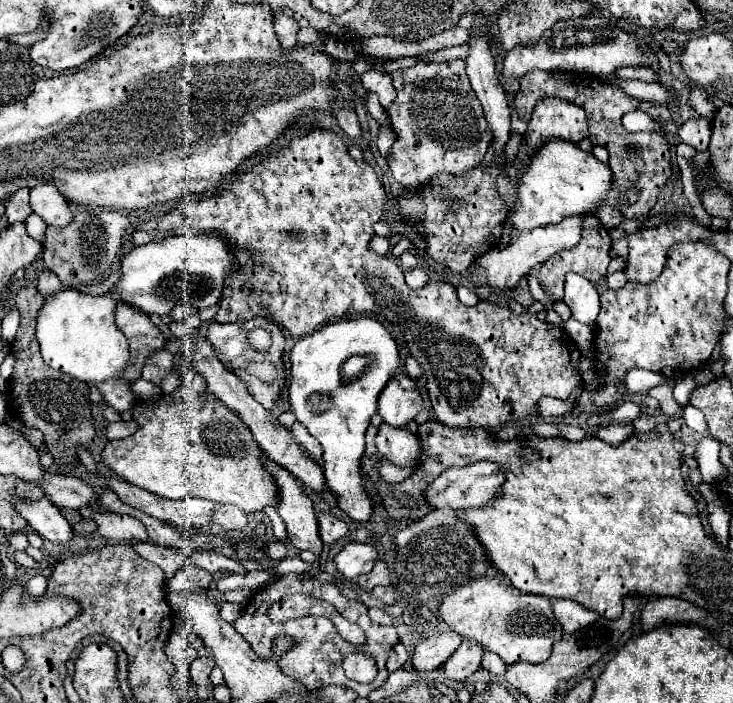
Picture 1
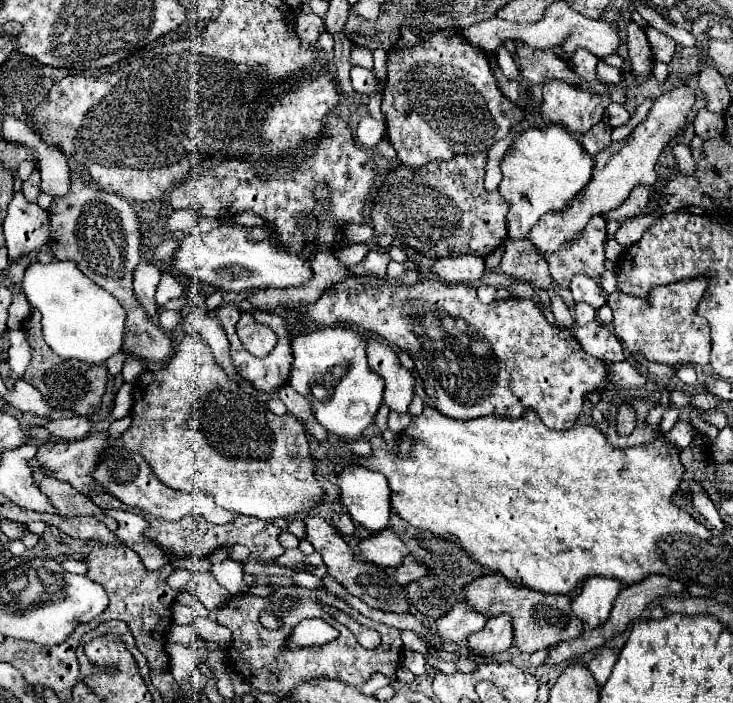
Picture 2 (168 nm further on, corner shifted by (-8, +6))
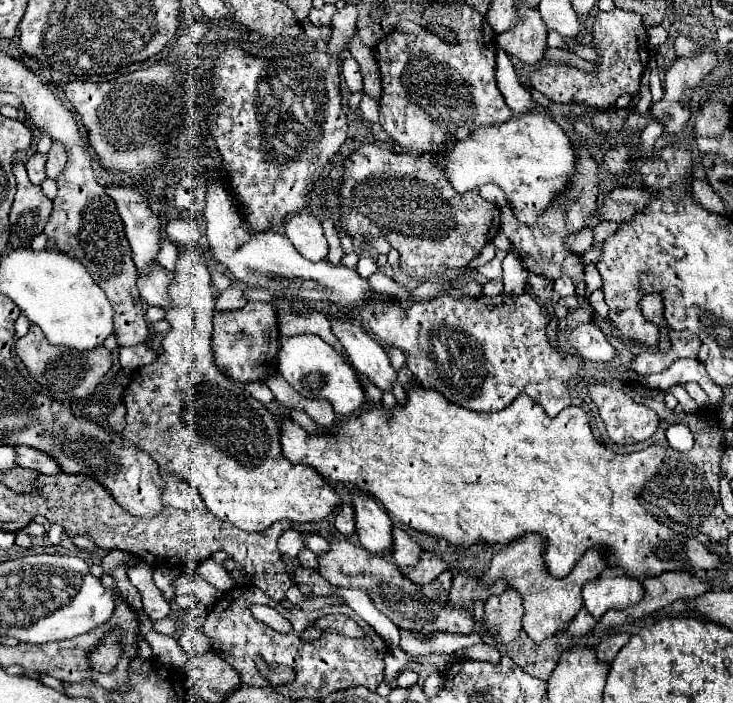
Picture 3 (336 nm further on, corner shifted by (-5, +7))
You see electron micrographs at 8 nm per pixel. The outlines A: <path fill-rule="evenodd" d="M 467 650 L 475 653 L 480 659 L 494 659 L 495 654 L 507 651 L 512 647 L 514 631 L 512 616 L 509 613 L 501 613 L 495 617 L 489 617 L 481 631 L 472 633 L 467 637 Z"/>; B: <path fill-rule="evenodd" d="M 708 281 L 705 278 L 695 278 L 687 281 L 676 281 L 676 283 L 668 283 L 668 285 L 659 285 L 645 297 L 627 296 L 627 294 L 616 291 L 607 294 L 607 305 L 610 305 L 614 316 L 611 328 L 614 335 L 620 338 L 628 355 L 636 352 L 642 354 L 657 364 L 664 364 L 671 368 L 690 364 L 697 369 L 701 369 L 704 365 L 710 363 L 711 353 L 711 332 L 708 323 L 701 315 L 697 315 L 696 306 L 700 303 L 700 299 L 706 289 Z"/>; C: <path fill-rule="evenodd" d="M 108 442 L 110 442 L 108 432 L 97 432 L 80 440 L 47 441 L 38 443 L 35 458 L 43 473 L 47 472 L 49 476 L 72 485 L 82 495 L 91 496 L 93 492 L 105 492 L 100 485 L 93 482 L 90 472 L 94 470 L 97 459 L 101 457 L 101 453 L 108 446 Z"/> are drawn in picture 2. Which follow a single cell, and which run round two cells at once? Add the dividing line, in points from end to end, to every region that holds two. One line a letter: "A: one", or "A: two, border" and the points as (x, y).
A: one
B: one
C: one

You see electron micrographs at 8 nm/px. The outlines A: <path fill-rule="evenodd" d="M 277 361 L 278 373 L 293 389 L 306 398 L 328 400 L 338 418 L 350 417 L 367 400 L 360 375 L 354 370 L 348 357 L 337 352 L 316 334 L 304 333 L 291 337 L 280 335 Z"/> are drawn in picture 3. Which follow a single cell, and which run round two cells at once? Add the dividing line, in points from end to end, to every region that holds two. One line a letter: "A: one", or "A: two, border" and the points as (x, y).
A: one

